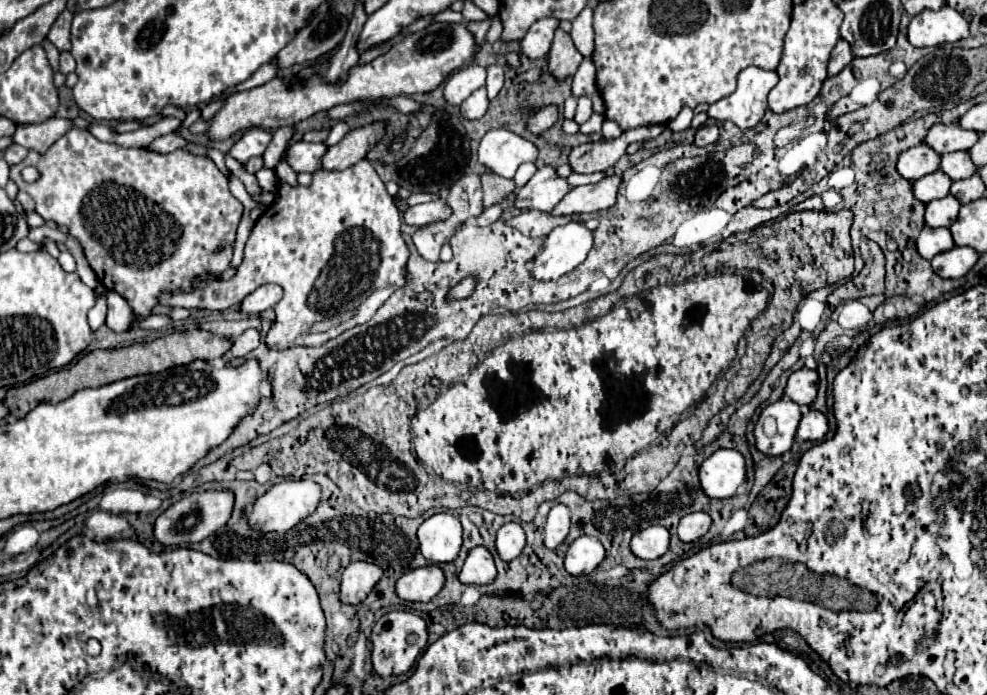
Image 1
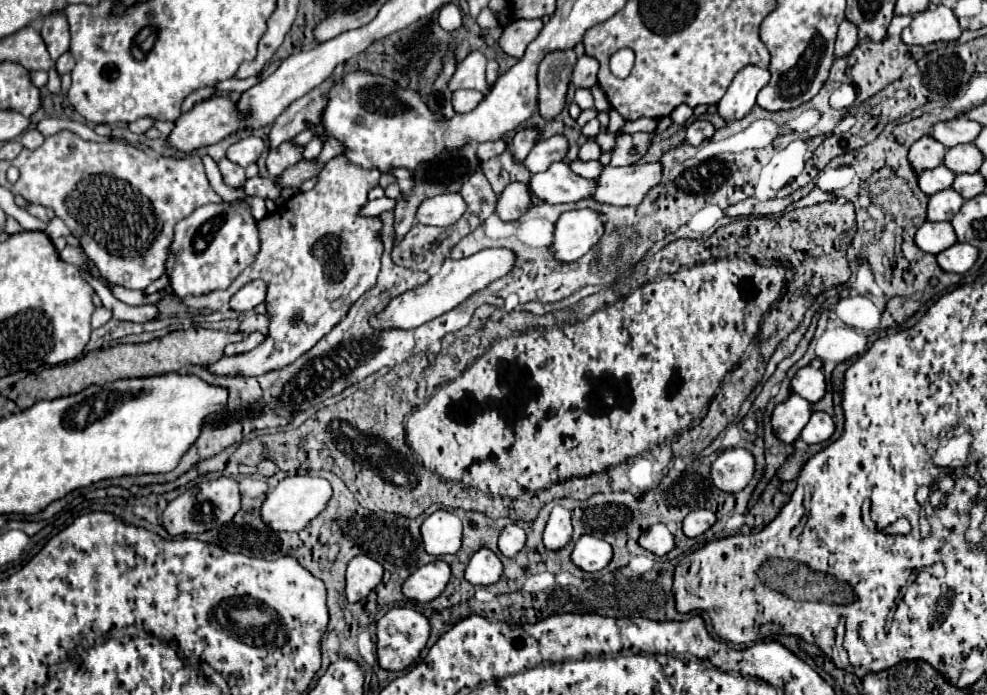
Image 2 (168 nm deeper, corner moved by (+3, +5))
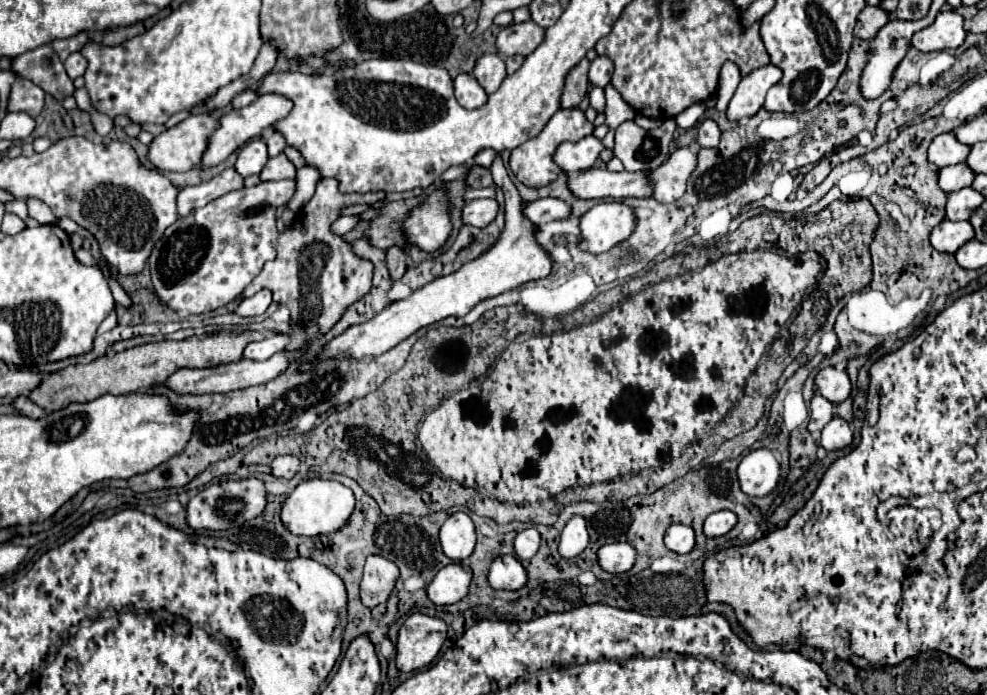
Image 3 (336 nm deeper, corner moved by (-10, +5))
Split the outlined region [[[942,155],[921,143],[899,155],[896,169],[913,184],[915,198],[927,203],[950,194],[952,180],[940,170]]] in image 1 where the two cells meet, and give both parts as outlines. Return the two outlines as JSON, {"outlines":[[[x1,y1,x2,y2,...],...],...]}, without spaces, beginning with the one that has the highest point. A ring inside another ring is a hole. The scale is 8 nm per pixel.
{"outlines":[[[921,143,899,155,896,169,899,175,901,174,912,183,939,170,941,159,942,155,932,150,927,144]],[[939,169,932,174,919,178,919,180,915,180,912,184,915,198,926,205,933,200,948,196,952,180,943,170]]]}

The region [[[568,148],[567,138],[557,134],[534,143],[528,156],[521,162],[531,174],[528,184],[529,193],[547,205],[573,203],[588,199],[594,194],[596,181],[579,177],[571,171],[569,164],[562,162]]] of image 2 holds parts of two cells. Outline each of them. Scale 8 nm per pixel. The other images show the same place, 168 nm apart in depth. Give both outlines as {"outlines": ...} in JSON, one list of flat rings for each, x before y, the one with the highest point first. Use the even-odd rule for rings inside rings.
{"outlines":[[[557,134,534,143,532,150,521,163,530,174,540,173,548,169,551,163,562,161,568,148,567,138]],[[562,161,551,163,548,169,531,174,529,193,547,205,573,203,594,194,595,180,584,179,572,172]]]}

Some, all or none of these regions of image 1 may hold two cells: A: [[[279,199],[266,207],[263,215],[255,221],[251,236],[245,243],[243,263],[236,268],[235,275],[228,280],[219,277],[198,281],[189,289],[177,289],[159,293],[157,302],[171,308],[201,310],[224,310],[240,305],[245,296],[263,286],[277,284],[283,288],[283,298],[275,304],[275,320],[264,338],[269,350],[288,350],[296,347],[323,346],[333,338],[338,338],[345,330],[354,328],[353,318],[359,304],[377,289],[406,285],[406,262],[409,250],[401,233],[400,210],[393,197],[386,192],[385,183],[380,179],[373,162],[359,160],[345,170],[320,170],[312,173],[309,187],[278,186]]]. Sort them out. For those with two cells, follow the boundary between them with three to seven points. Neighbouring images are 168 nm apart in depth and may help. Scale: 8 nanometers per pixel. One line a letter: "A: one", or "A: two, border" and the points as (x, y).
A: one

